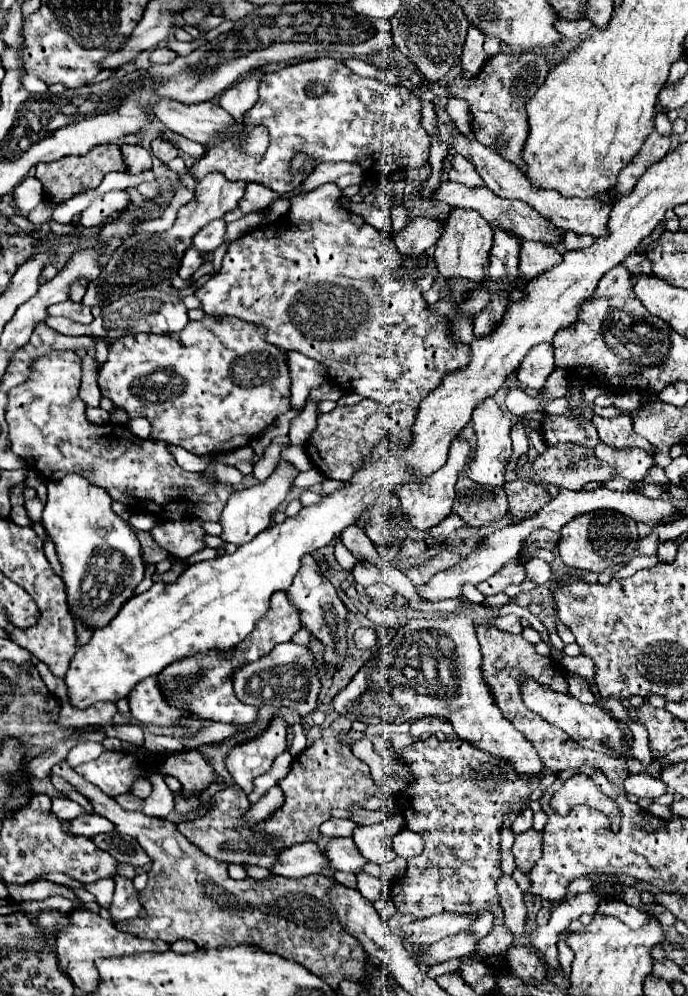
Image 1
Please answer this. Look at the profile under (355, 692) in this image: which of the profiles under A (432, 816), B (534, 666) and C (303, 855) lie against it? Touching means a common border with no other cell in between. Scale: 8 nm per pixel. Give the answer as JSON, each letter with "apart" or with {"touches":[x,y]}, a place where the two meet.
{"A":{"touches":[497,758]},"B":{"touches":[520,731]},"C":"apart"}

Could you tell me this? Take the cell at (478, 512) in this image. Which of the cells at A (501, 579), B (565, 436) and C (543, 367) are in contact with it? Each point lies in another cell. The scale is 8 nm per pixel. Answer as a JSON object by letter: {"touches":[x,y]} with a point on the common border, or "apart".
{"A":"apart","B":"apart","C":"apart"}

